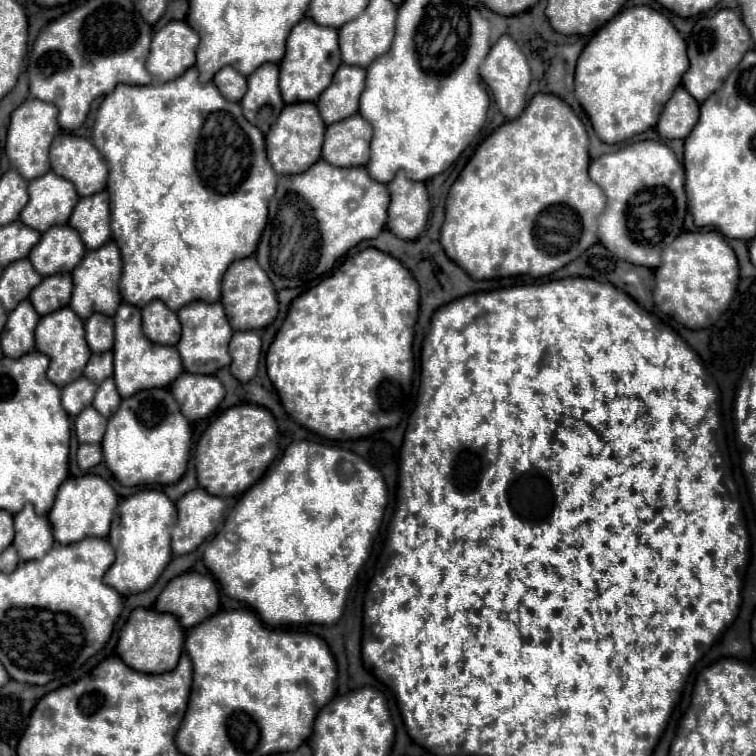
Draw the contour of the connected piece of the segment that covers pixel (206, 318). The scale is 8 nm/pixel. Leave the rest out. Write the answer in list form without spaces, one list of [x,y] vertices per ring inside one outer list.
[[[191,302],[189,306],[183,306],[177,314],[183,326],[177,350],[181,354],[185,370],[189,370],[191,374],[215,374],[219,368],[229,366],[227,346],[233,336],[233,328],[229,326],[229,320],[223,312],[221,302],[213,302],[213,304]]]

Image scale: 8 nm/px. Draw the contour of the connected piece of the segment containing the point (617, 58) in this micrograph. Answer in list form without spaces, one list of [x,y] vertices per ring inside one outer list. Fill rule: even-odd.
[[[631,6],[611,18],[579,54],[575,68],[575,96],[591,118],[597,136],[605,144],[617,144],[649,128],[655,128],[657,118],[665,102],[669,100],[669,94],[673,94],[673,90],[681,84],[687,68],[689,58],[685,50],[685,40],[673,28],[669,18],[649,6]]]

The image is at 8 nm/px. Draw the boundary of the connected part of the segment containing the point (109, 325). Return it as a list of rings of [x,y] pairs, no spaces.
[[[93,314],[93,318],[85,320],[87,344],[93,352],[105,352],[113,348],[113,320],[105,318],[105,314]]]

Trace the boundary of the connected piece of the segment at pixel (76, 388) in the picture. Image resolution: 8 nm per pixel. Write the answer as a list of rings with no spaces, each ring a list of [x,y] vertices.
[[[79,378],[77,382],[71,382],[61,392],[61,404],[67,410],[69,416],[77,416],[83,408],[91,406],[93,396],[97,392],[97,386],[89,382],[87,378]]]

